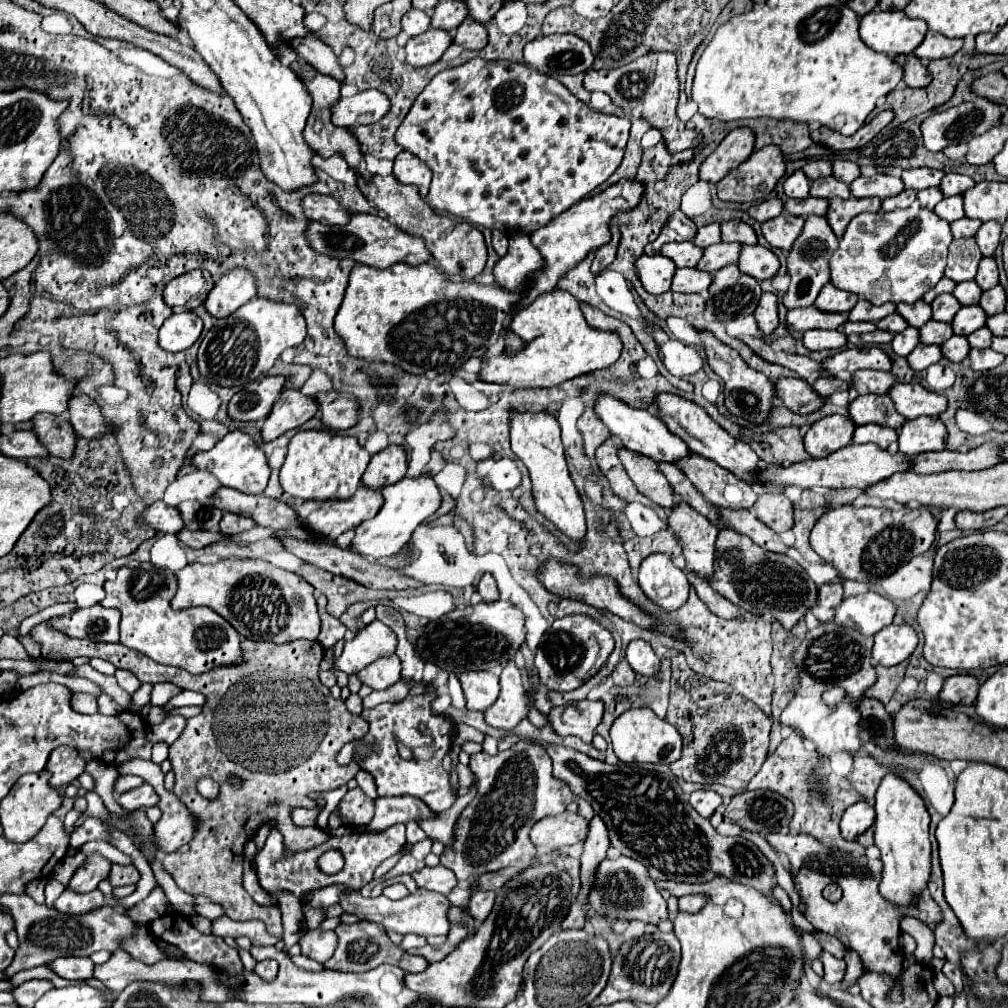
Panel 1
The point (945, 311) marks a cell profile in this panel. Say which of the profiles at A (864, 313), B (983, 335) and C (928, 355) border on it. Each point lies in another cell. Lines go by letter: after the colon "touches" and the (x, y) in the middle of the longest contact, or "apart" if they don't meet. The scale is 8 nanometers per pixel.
A: apart
B: apart
C: apart

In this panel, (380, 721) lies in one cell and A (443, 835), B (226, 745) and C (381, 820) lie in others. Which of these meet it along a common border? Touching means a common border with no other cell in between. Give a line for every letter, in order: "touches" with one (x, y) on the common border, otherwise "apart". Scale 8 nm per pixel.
A: touches (451, 806)
B: touches (368, 725)
C: touches (415, 797)

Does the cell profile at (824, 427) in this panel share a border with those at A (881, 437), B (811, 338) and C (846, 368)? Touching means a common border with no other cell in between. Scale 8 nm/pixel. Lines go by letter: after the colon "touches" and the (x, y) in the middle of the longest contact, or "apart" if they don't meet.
A: touches (853, 432)
B: apart
C: apart

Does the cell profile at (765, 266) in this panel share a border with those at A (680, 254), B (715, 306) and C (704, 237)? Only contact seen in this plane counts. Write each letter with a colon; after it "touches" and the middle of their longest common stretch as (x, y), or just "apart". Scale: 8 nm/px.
A: apart
B: touches (747, 273)
C: apart

